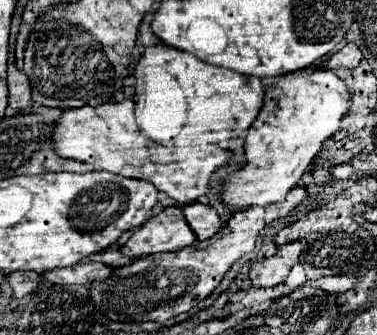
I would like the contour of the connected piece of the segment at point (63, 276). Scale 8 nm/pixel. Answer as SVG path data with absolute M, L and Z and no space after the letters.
M82 262L80 266L68 266L64 270L48 270L44 272L44 278L52 284L92 284L92 282L104 282L114 268L102 264L102 262Z

